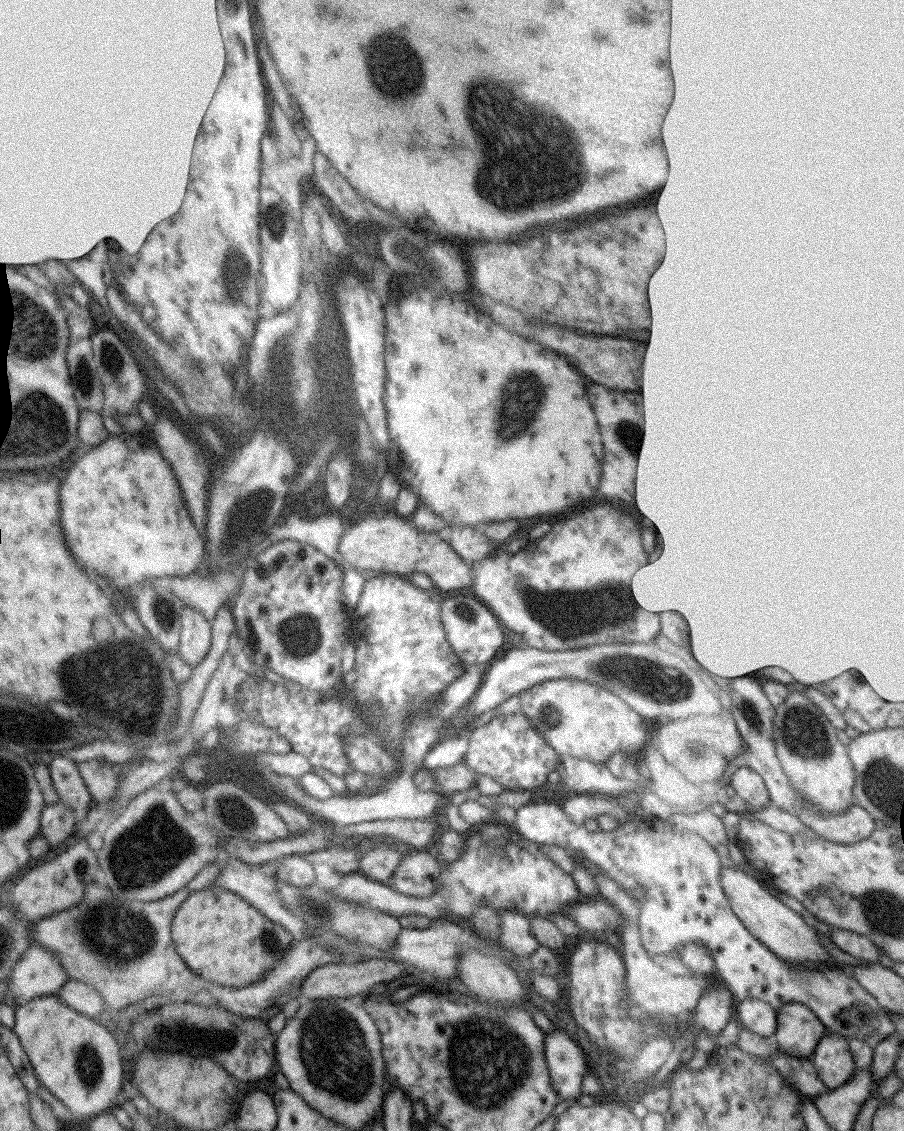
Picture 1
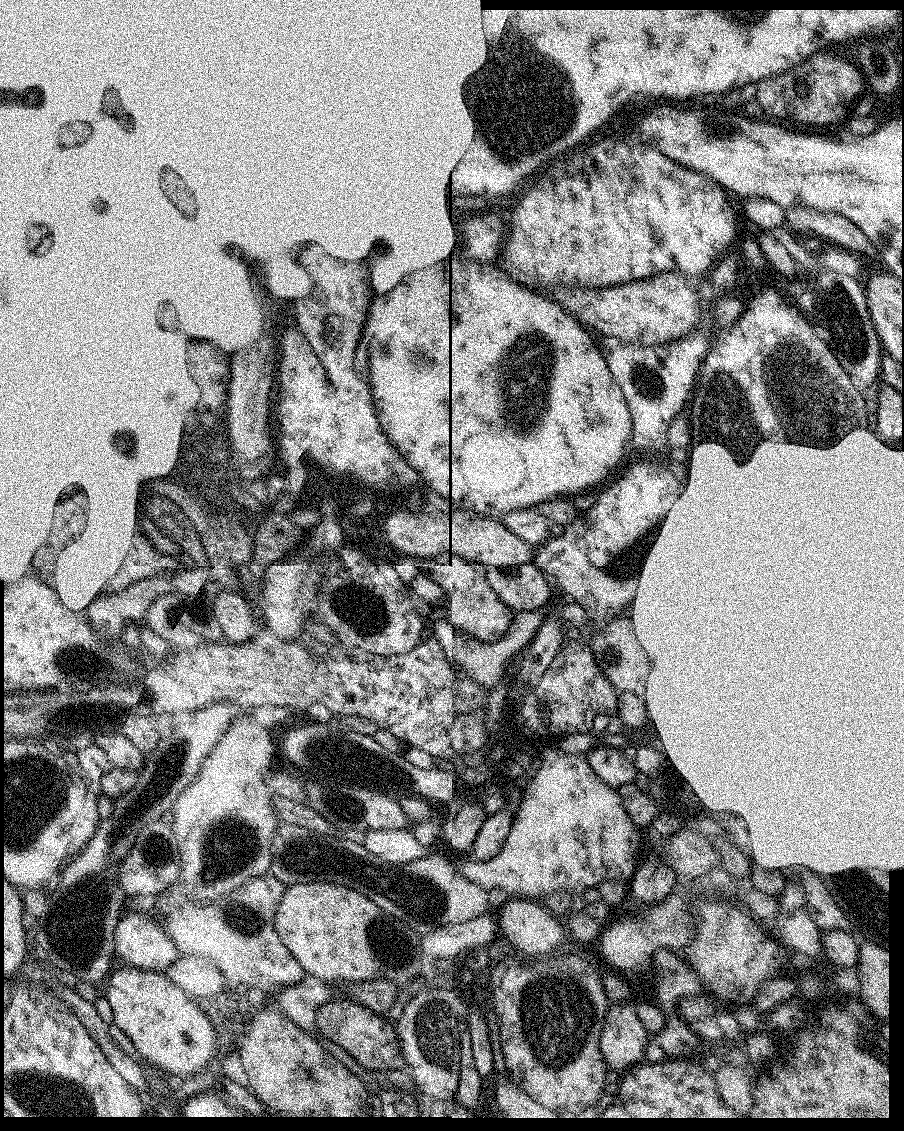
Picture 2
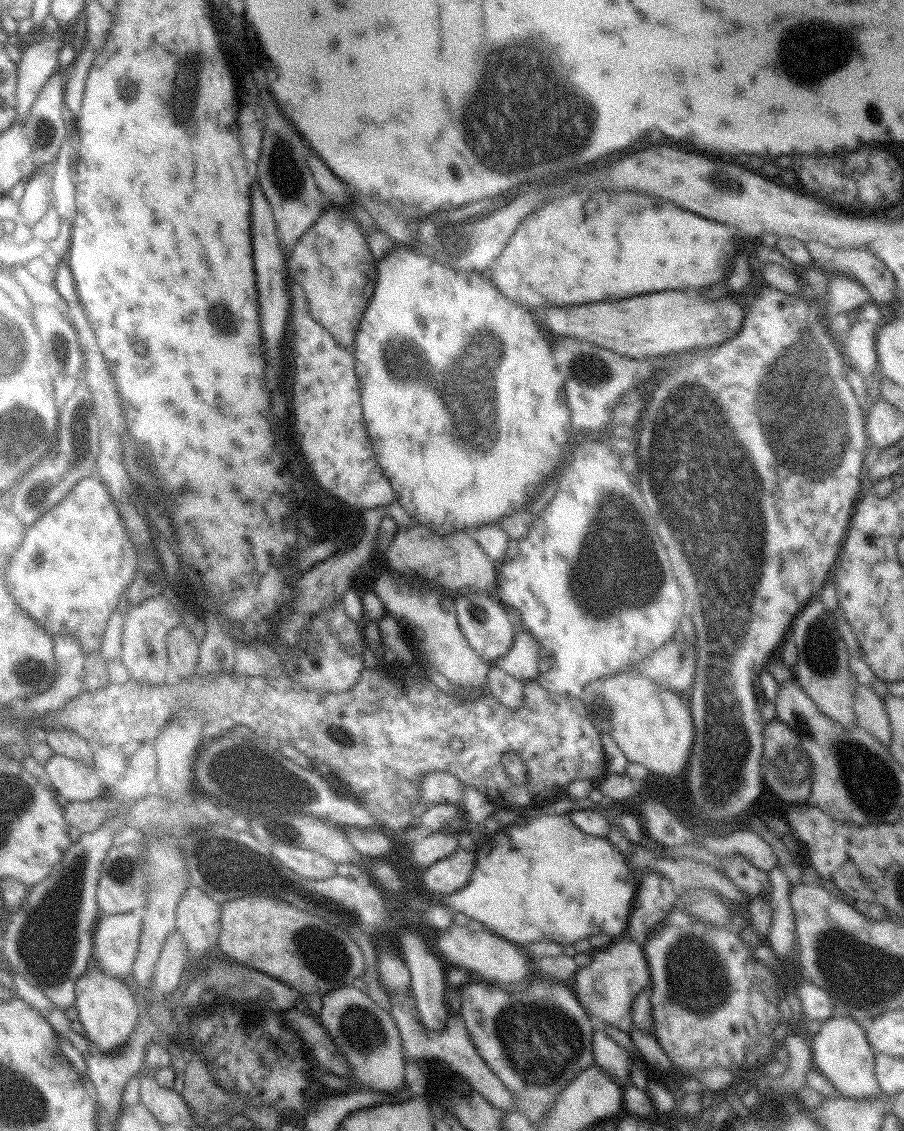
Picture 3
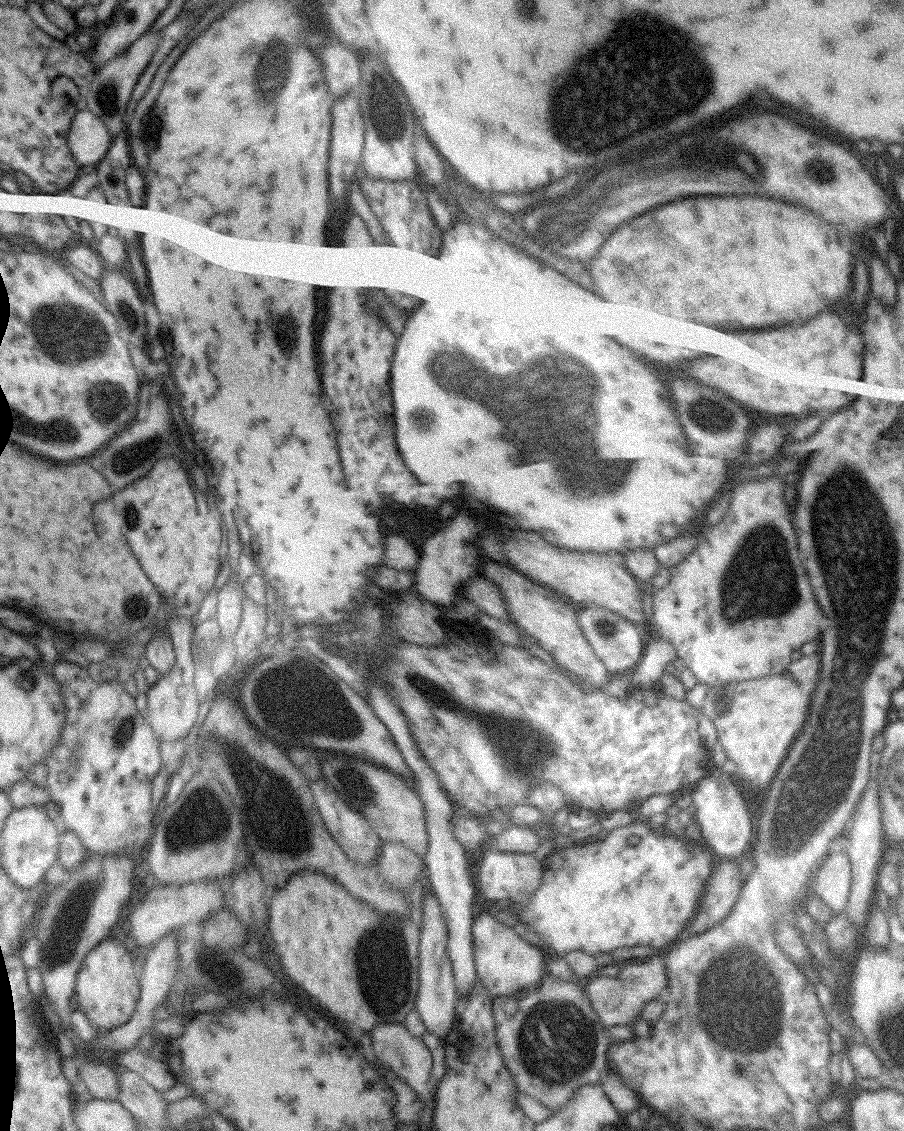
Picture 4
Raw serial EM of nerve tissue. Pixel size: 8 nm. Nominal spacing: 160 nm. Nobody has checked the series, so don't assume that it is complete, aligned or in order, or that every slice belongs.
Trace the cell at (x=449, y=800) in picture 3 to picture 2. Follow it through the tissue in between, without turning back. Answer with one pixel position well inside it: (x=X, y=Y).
(x=464, y=733)

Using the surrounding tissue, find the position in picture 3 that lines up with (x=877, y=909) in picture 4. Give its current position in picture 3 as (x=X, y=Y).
(x=806, y=874)

